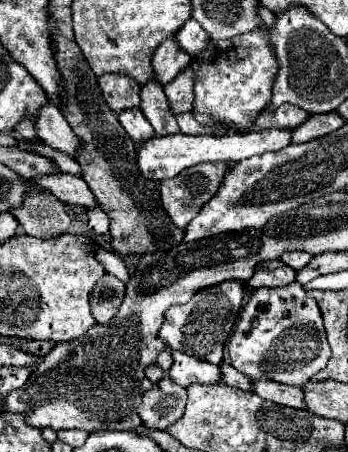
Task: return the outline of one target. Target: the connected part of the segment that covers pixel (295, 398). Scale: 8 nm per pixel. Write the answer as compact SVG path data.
M255 380L253 388L255 388L255 394L259 394L263 400L275 402L279 406L289 406L289 408L305 408L301 388L285 386L271 380Z

